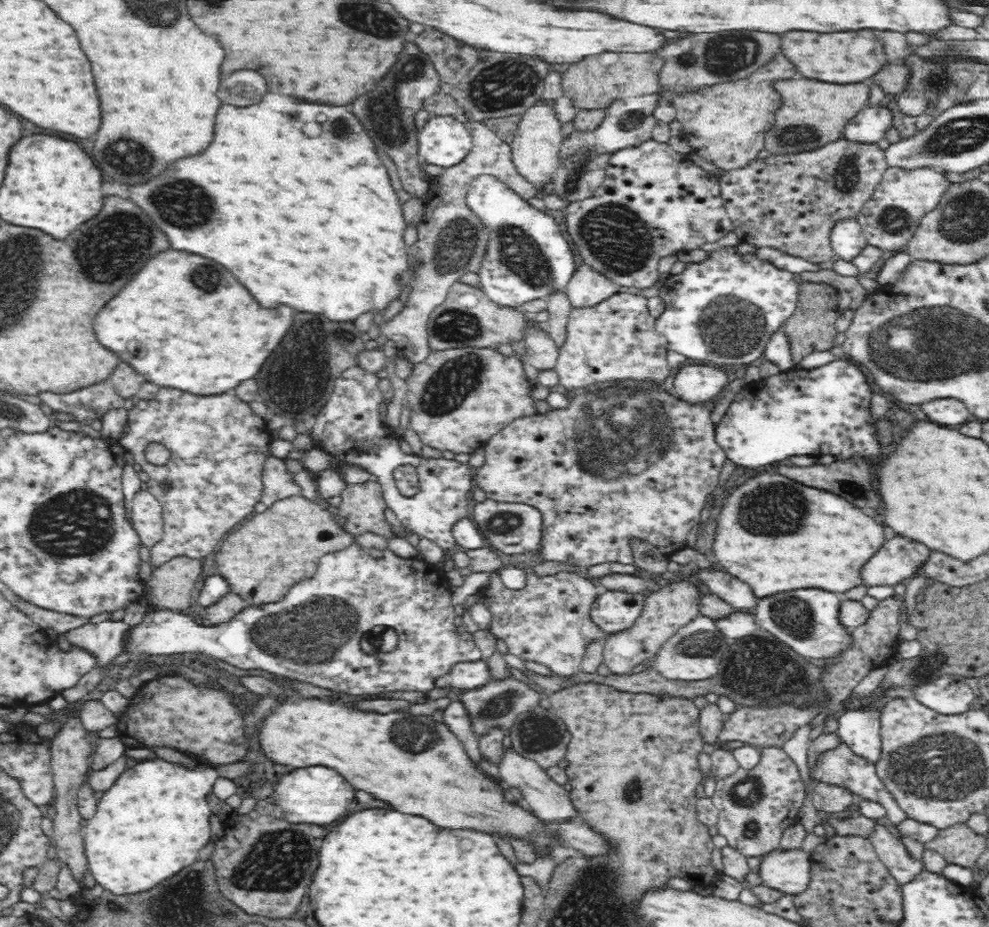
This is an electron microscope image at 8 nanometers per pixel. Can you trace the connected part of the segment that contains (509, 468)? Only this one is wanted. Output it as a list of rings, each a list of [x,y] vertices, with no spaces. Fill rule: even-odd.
[[[622,385],[606,386],[594,392],[581,392],[581,395],[569,399],[569,406],[566,409],[515,419],[505,428],[494,433],[494,436],[488,438],[483,444],[485,460],[484,464],[477,468],[476,476],[473,477],[474,488],[480,488],[487,499],[496,502],[529,504],[542,513],[543,537],[540,553],[545,560],[568,562],[576,567],[587,568],[608,561],[632,564],[634,540],[652,544],[664,555],[669,556],[675,550],[685,547],[684,542],[688,532],[699,524],[700,514],[706,506],[708,496],[717,485],[718,475],[727,456],[724,449],[716,442],[715,428],[708,413],[709,408],[688,405],[676,398],[670,398],[670,394],[662,392],[662,388],[668,388],[665,386],[654,386],[652,387],[654,390],[631,385],[624,385],[626,390],[622,390],[618,386]]]

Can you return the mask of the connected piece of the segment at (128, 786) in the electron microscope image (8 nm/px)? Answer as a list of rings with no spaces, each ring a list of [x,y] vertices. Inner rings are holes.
[[[162,759],[146,760],[137,763],[134,768],[124,771],[122,776],[116,779],[116,782],[110,786],[110,788],[104,791],[102,800],[98,801],[96,808],[96,814],[87,819],[88,823],[83,827],[83,847],[84,854],[88,866],[86,870],[92,874],[92,878],[96,880],[98,886],[102,886],[105,891],[108,891],[116,896],[128,896],[130,894],[140,894],[140,892],[148,892],[152,888],[156,888],[158,884],[162,884],[164,880],[172,878],[176,872],[180,872],[182,868],[190,866],[194,862],[194,858],[198,856],[198,850],[210,840],[210,828],[208,828],[208,818],[210,818],[210,806],[204,804],[204,794],[210,792],[212,784],[219,776],[216,774],[216,770],[212,768],[206,768],[206,766],[198,766],[196,770],[186,770],[182,766],[174,766],[170,762],[165,762]]]

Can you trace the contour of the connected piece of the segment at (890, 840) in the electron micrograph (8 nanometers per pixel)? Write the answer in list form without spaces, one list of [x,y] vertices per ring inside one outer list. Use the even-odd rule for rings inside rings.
[[[877,821],[872,824],[870,834],[866,836],[872,845],[872,850],[880,859],[880,862],[886,873],[894,877],[897,882],[906,882],[912,880],[912,876],[923,868],[922,861],[912,861],[904,853],[904,847],[898,843],[898,838],[890,833],[890,830],[878,824]]]

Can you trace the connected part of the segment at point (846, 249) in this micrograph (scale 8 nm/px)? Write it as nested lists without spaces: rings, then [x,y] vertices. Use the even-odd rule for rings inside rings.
[[[856,219],[836,223],[829,239],[833,254],[846,262],[854,260],[867,245],[866,237]]]

